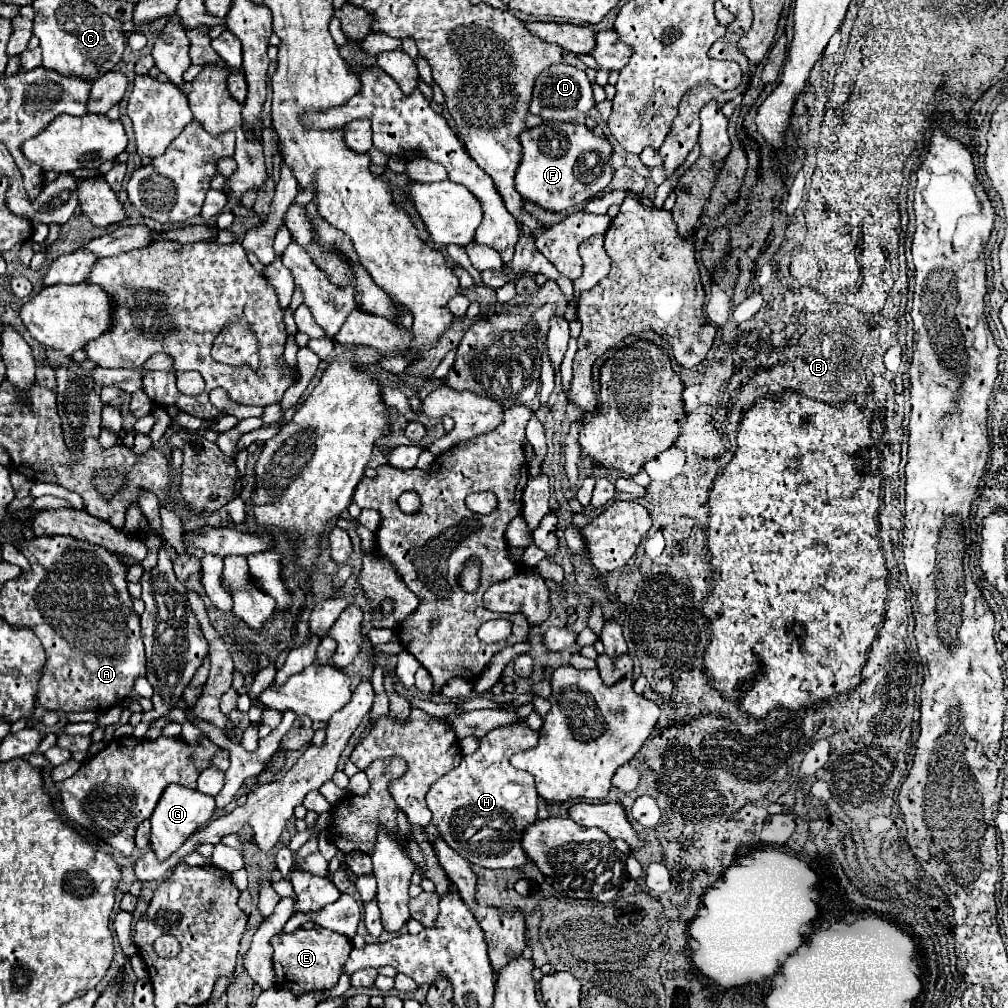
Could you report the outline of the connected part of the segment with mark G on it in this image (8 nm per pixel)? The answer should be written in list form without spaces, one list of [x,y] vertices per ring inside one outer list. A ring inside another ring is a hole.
[[[170,784],[164,790],[164,794],[160,796],[160,800],[154,808],[154,814],[150,818],[150,822],[152,822],[150,844],[152,844],[152,850],[156,852],[158,860],[166,860],[172,852],[176,852],[194,830],[198,830],[212,818],[214,808],[216,806],[214,806],[212,796],[206,796],[198,790],[192,790],[192,788],[186,788],[180,784]]]

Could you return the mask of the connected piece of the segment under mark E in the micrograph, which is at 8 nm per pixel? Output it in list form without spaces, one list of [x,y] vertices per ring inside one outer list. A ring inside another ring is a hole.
[[[320,926],[312,930],[298,928],[294,932],[278,934],[270,940],[270,944],[274,948],[276,988],[290,990],[294,996],[302,996],[308,992],[328,992],[330,988],[334,988],[352,950],[352,944],[346,936]]]

